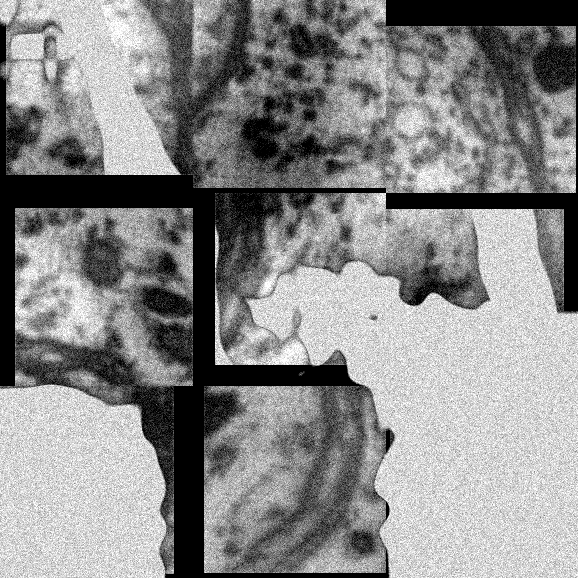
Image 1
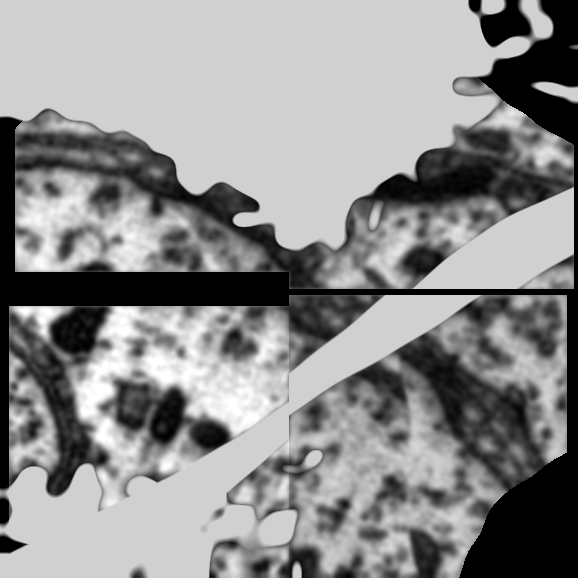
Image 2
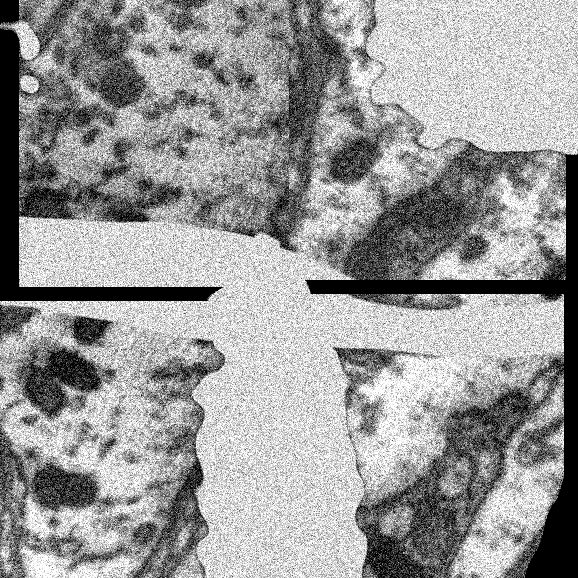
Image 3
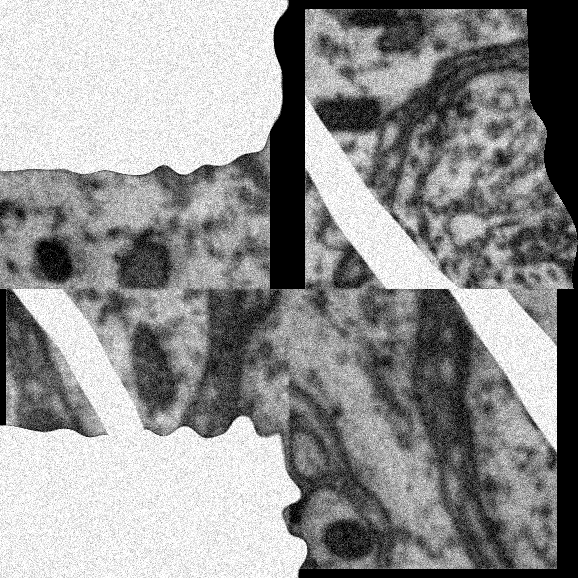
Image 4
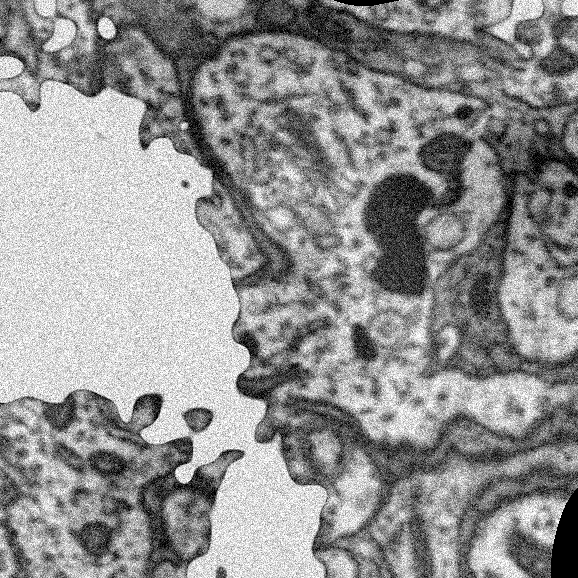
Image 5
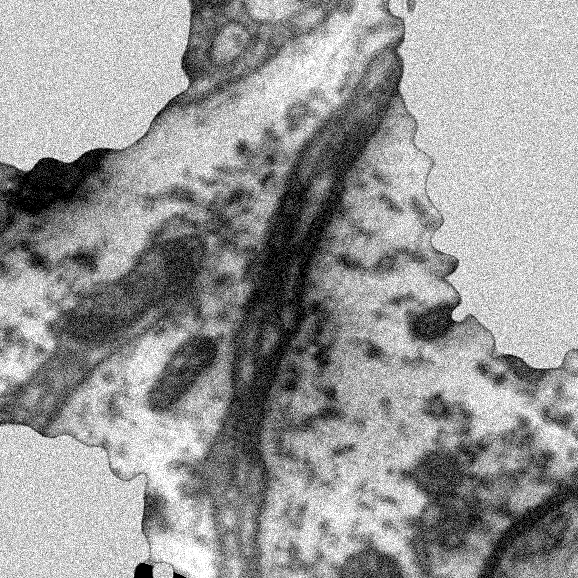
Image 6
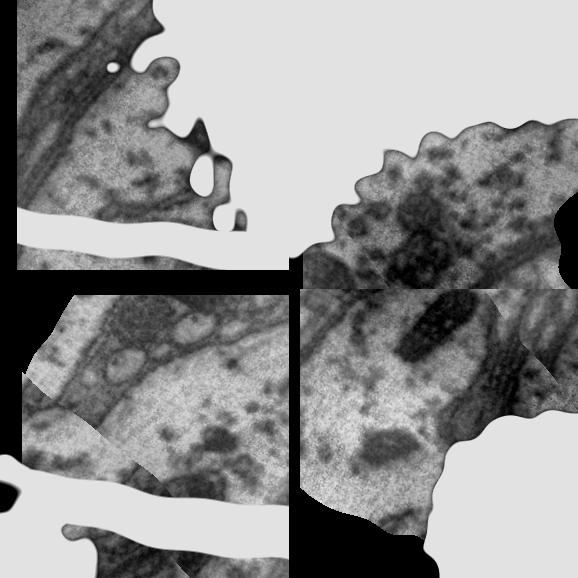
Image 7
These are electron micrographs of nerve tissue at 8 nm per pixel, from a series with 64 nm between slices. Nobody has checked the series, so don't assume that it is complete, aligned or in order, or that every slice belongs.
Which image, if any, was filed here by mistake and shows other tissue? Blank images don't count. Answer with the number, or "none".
5

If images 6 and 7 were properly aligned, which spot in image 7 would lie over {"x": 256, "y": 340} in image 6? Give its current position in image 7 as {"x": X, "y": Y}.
{"x": 535, "y": 329}

